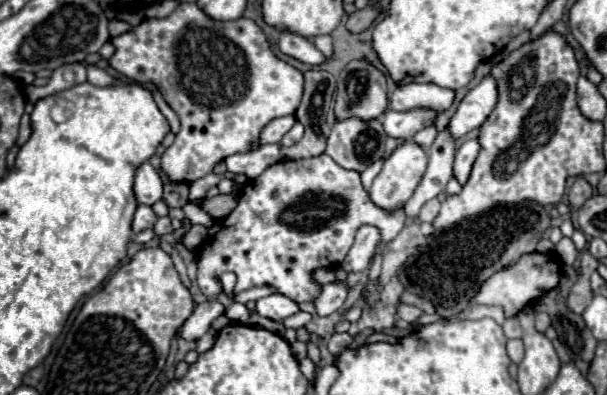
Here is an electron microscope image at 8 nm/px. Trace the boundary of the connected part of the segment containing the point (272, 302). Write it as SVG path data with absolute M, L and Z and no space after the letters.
M272 294L272 296L256 300L256 312L260 316L276 320L276 322L296 314L298 310L300 310L298 304L294 300L290 300L290 298L286 298L284 294Z

